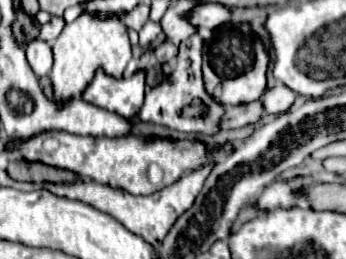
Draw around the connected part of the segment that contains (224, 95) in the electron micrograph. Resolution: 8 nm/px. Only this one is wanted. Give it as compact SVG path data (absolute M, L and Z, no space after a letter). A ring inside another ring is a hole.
M224 24L216 36L204 44L204 84L206 92L222 106L254 102L266 90L266 68L268 54L260 38L254 36L248 24Z

